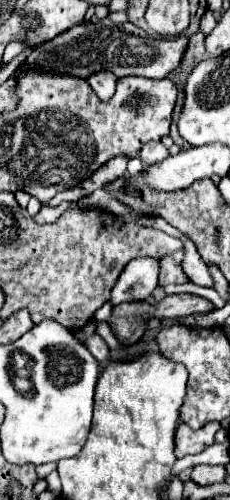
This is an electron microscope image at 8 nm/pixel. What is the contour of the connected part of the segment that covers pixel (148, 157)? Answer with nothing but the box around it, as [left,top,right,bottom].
[140,142,168,166]

